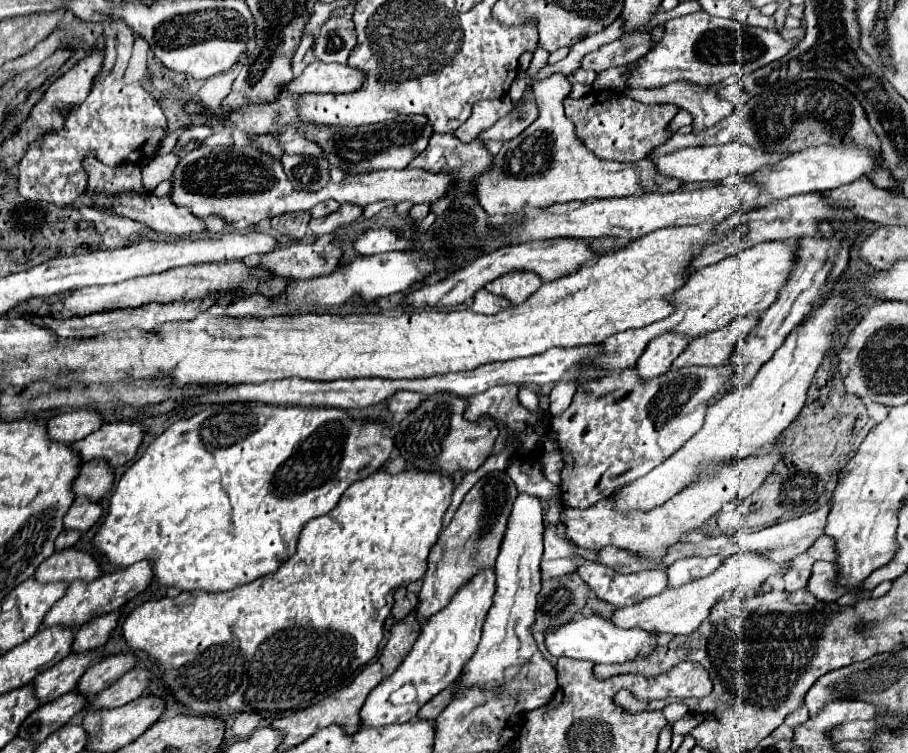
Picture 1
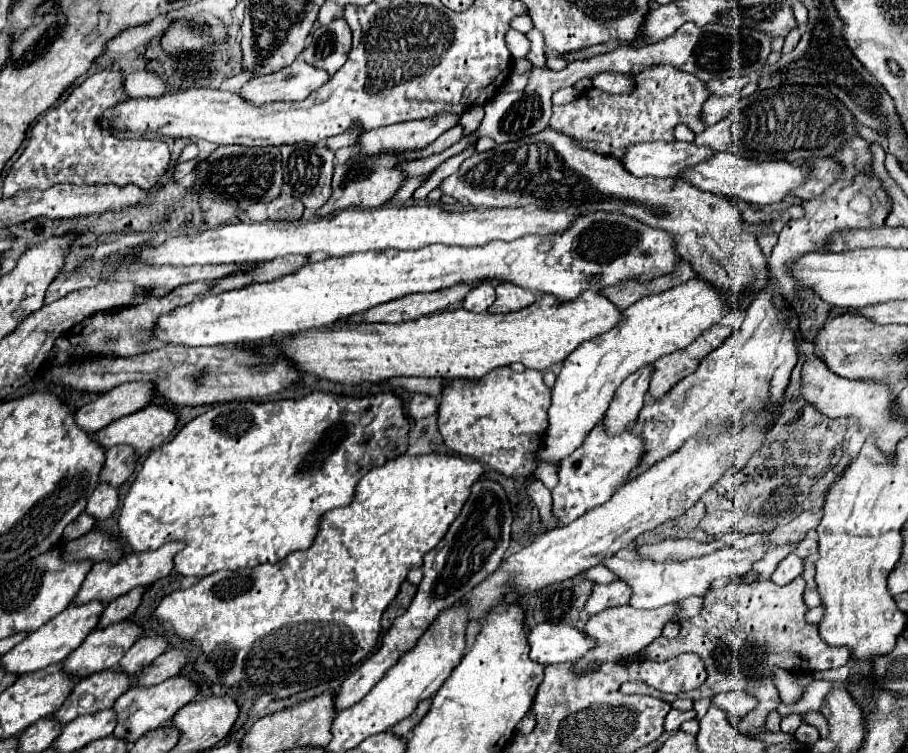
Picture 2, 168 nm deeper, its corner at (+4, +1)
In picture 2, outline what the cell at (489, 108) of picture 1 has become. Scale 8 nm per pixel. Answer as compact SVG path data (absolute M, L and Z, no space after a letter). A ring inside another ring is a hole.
M455 126L453 130L447 130L445 134L441 134L441 138L437 138L437 142L421 148L421 150L411 150L411 152L383 152L377 156L367 156L367 154L357 154L353 158L349 158L345 164L337 164L335 166L335 174L333 174L333 182L331 182L331 198L317 210L317 216L329 216L337 210L345 210L345 208L377 208L385 202L389 202L393 198L393 194L401 188L401 182L407 178L405 172L399 170L399 164L409 162L409 160L419 160L419 158L427 158L431 154L439 154L443 150L447 150L451 144L459 142L463 136L463 128Z

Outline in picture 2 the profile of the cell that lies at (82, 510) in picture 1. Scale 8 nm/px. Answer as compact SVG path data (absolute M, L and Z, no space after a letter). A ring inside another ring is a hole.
M101 482L97 486L97 490L93 492L93 496L89 498L85 512L91 514L97 520L105 520L105 518L109 518L117 510L117 504L119 504L117 488L113 488L107 482Z

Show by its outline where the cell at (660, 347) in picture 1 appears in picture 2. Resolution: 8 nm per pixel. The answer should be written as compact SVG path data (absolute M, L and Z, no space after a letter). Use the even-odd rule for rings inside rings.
M645 366L645 368L637 370L635 374L631 374L617 388L615 398L603 416L607 434L611 434L611 436L621 434L631 422L637 420L637 414L639 414L641 406L645 404L645 396L647 396L647 388L649 388L649 374L651 374L651 366Z

